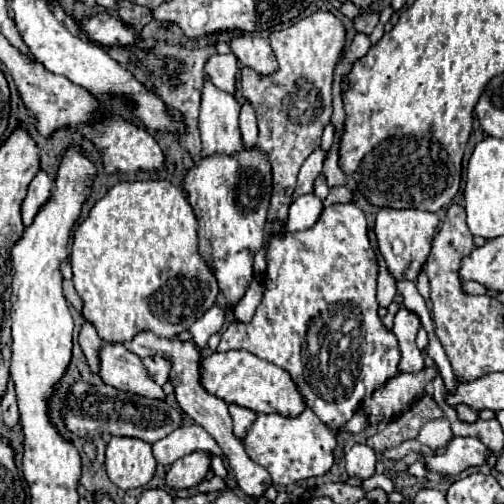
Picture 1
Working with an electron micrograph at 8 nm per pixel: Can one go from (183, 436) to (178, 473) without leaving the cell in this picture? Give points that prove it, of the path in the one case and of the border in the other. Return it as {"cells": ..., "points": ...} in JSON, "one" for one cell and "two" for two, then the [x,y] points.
{"cells":"two","points":[[170,465],[175,460],[179,460],[179,458],[183,458],[183,456],[193,452],[210,453]]}

